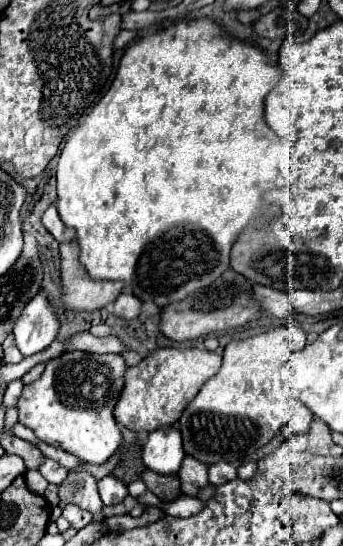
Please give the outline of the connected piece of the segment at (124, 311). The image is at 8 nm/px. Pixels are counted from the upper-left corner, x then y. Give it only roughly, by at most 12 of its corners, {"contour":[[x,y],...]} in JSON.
{"contour":[[130,291],[114,301],[112,311],[122,319],[136,319],[142,301]]}

